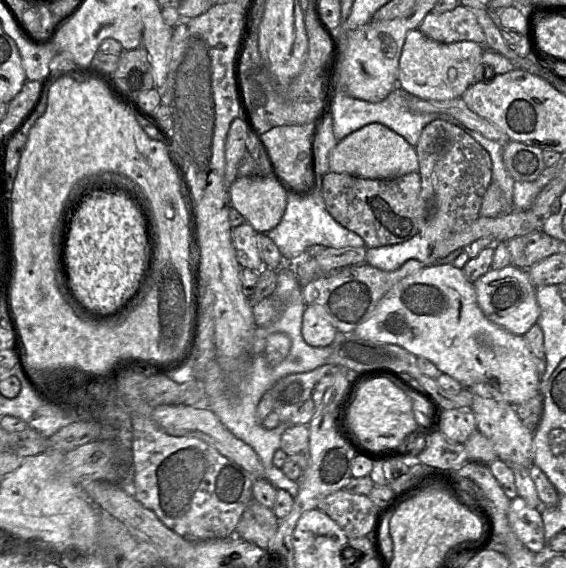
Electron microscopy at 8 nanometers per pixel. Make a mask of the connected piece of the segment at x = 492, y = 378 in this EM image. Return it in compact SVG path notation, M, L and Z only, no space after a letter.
M452 264L428 265L416 274L403 278L382 298L369 319L360 324L353 332L360 339L397 345L409 351L416 357L426 358L432 362L441 373L458 381L463 388L469 389L473 395L507 402L513 406L517 406L540 393L541 375L537 370L534 355L532 354L524 336L513 334L491 322L484 315L477 303L477 295L473 282L466 278L462 269L456 268Z

